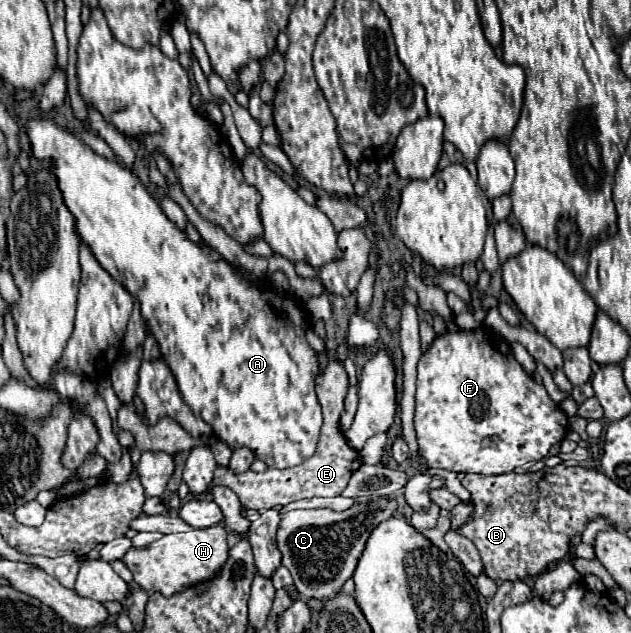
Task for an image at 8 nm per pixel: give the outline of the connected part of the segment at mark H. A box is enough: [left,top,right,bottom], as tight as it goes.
[123,525,229,597]

